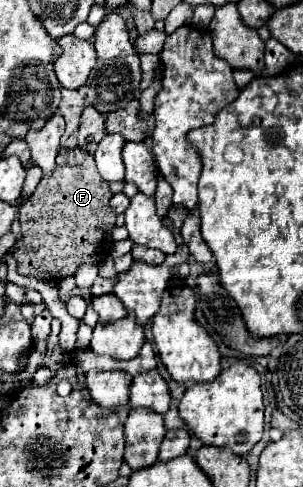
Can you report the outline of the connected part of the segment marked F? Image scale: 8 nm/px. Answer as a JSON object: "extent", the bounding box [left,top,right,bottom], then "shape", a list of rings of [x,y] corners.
{"extent":[17,149,115,285],"shape":[[[61,149],[55,171],[43,177],[35,193],[19,207],[23,247],[17,253],[17,271],[25,277],[57,285],[61,279],[75,275],[87,259],[101,263],[97,251],[113,247],[111,231],[115,227],[115,213],[109,209],[111,195],[89,153],[83,149]]]}

